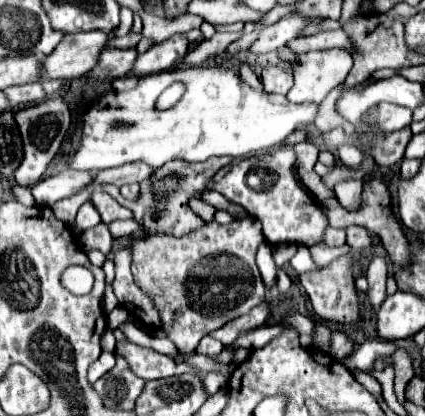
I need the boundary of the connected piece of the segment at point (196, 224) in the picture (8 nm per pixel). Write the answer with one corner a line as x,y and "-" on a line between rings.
209,158
205,162
181,162
173,160
163,164
161,168
155,170
155,202
153,208
149,208
149,216
153,216
153,224
145,224
141,228
147,234
157,234
157,232
175,232
175,236
185,236
197,228
201,228
205,222
199,214
195,214
189,208
189,198
201,198
201,194
207,190
207,182
215,176
215,172
229,164
231,158

